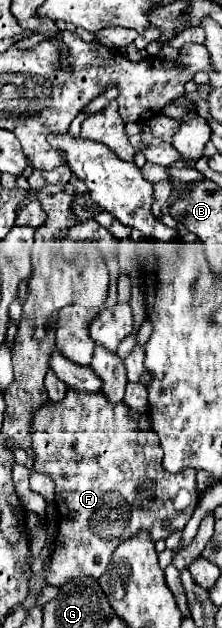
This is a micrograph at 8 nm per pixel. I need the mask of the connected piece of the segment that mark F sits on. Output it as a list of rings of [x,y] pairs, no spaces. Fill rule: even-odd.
[[[69,389],[63,401],[47,401],[43,409],[35,409],[31,435],[33,451],[37,455],[35,469],[51,475],[57,485],[55,505],[59,511],[59,531],[45,569],[47,585],[61,587],[75,577],[101,577],[119,543],[137,535],[141,529],[149,531],[153,541],[167,539],[175,529],[183,531],[199,503],[195,469],[185,469],[181,473],[165,471],[155,431],[139,431],[131,417],[131,409],[127,409],[123,401],[119,405],[111,405],[103,393],[79,393]]]

